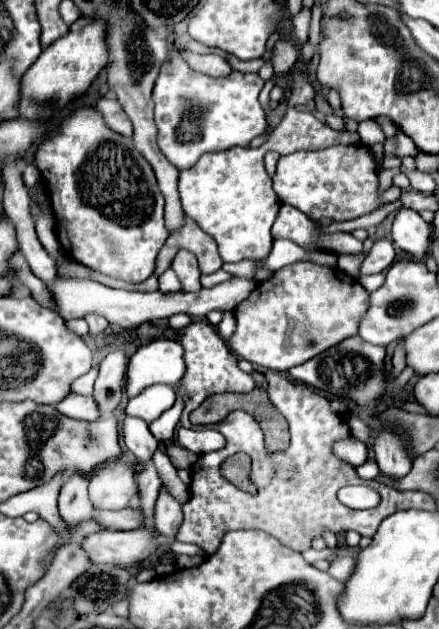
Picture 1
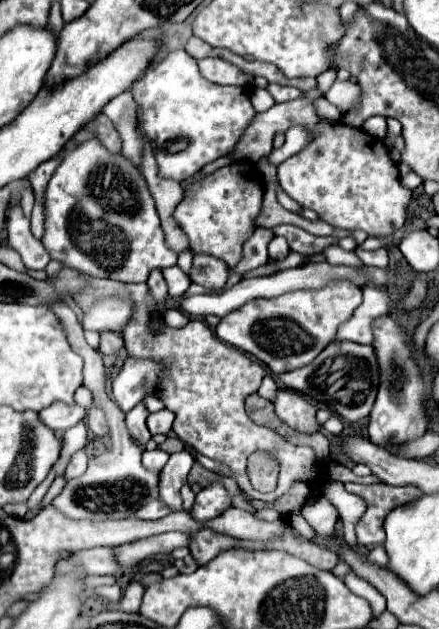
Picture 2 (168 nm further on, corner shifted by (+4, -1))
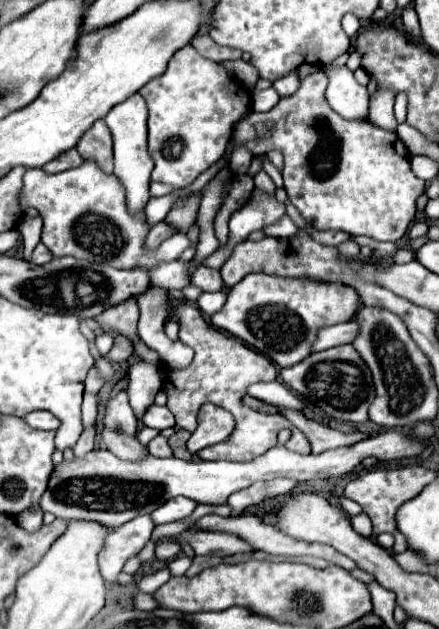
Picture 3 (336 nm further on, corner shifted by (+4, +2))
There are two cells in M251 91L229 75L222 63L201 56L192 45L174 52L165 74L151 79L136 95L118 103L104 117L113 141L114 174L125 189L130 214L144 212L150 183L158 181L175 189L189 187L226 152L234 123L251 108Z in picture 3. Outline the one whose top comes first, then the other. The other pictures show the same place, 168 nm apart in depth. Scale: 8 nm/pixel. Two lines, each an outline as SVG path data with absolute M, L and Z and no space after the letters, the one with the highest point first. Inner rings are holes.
M192 45L174 52L165 74L151 79L138 93L148 107L148 150L154 168L151 181L173 186L175 189L189 187L226 152L234 123L242 120L251 108L251 91L229 75L222 63L201 56Z
M140 93L118 103L104 117L113 141L114 174L125 189L127 209L130 214L144 212L149 201L151 172L154 164L148 150L148 107Z

